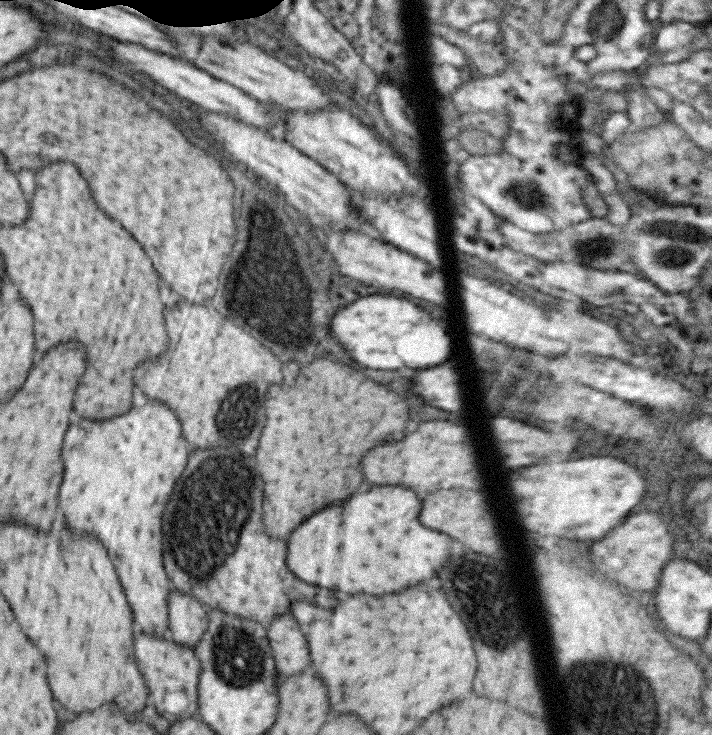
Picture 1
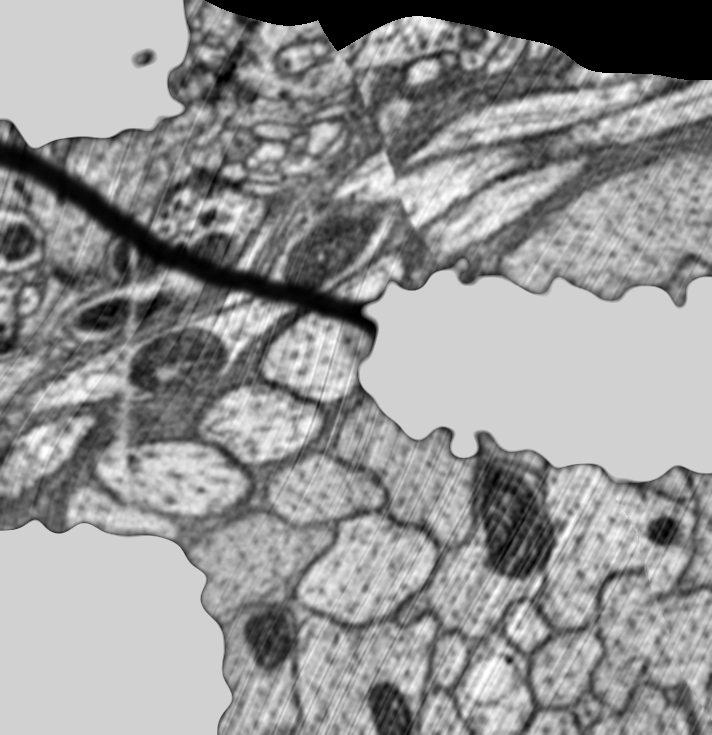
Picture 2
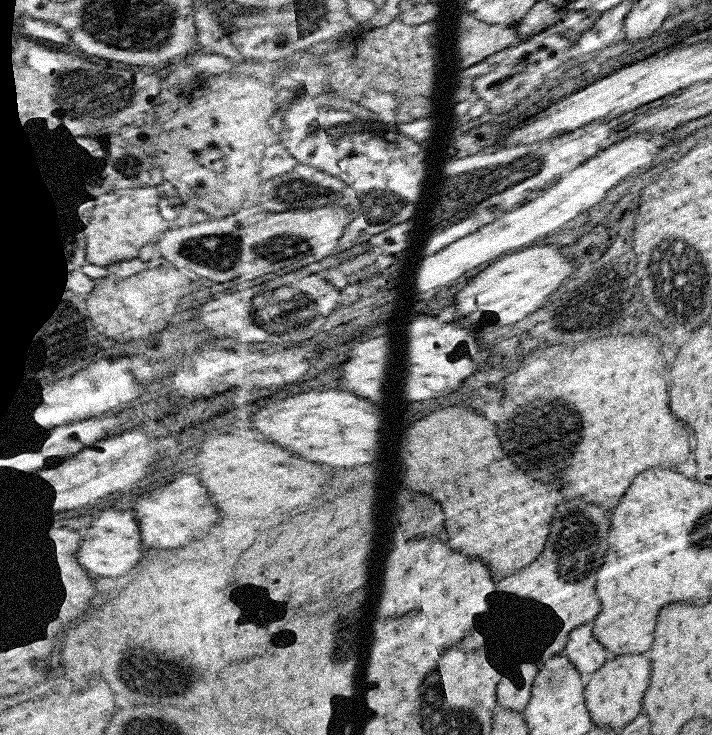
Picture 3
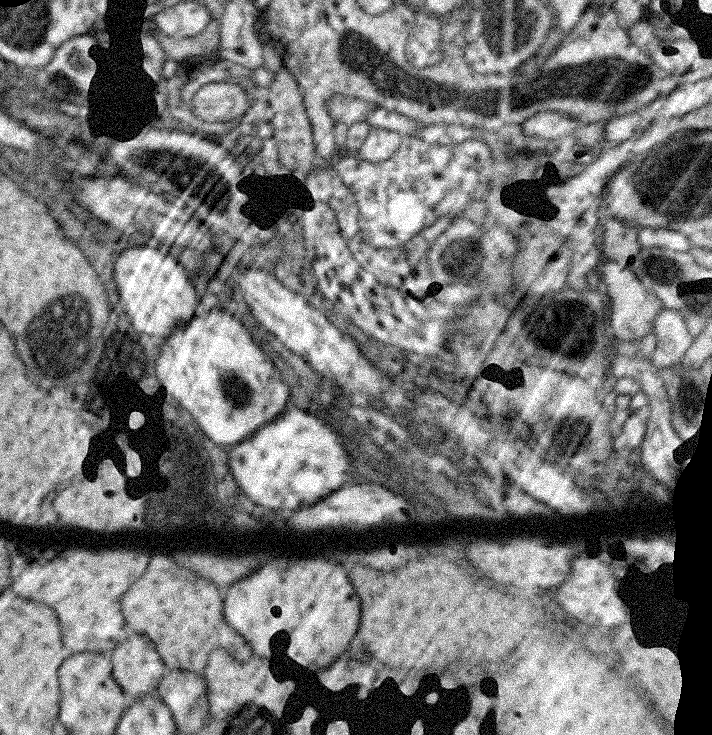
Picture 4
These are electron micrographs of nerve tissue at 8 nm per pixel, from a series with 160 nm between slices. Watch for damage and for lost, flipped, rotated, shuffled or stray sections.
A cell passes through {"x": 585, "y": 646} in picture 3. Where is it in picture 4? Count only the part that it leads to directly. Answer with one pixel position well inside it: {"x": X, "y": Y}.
{"x": 135, "y": 667}

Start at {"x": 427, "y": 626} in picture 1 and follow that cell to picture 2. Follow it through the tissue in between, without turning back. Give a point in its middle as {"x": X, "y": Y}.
{"x": 357, "y": 695}

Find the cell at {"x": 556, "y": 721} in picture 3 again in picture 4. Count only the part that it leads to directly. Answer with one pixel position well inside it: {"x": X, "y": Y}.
{"x": 147, "y": 734}

